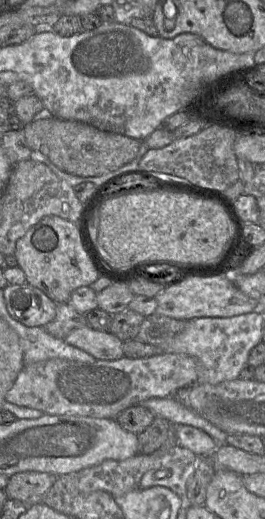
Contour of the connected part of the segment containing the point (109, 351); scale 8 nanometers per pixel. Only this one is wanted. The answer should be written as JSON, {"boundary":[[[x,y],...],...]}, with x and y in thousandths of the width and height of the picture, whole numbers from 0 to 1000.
{"boundary":[[[332,624],[264,638],[242,657],[366,694],[430,696],[468,688],[464,657],[415,640],[358,636]]]}

